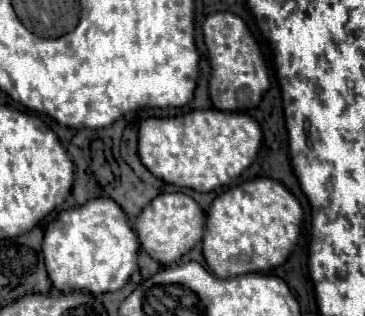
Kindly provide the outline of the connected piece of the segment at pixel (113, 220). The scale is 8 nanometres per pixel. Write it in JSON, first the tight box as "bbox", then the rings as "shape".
{"bbox":[43,199,139,295],"shape":[[[109,199],[87,201],[75,209],[63,211],[45,231],[43,257],[53,287],[61,293],[89,291],[93,295],[111,293],[129,281],[137,271],[139,241],[123,209]]]}

